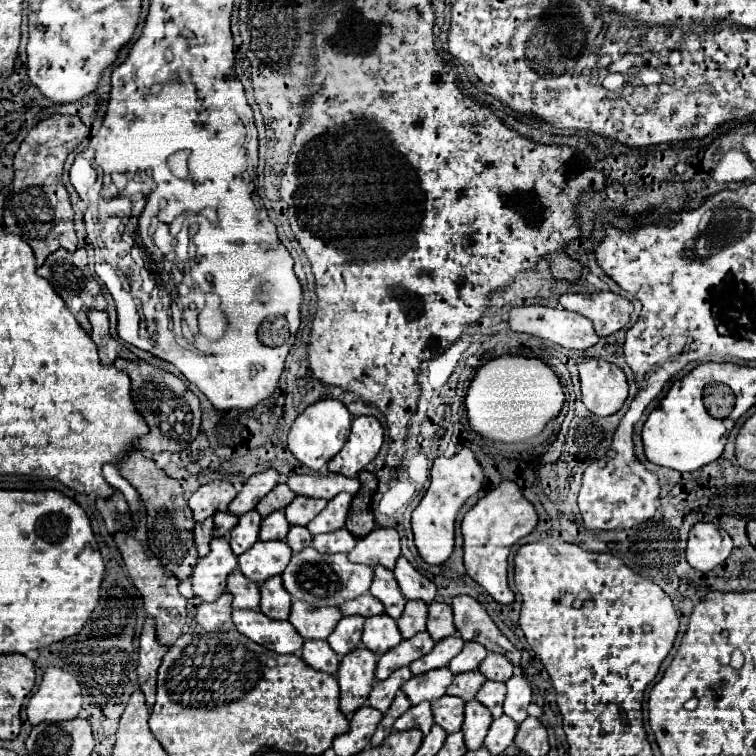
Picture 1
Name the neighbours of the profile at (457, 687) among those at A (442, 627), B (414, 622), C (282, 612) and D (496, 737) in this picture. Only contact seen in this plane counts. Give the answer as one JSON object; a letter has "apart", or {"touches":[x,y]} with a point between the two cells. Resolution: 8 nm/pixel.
{"A":"apart","B":"apart","C":"apart","D":"apart"}

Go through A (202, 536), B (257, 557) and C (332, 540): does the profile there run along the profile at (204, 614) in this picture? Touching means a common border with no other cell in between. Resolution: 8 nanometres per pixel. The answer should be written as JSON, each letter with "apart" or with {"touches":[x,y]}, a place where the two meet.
{"A":"apart","B":"apart","C":"apart"}

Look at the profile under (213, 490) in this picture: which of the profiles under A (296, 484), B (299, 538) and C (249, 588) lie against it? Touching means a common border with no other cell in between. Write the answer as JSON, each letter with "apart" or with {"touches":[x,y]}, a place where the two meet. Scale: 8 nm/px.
{"A":"apart","B":"apart","C":"apart"}

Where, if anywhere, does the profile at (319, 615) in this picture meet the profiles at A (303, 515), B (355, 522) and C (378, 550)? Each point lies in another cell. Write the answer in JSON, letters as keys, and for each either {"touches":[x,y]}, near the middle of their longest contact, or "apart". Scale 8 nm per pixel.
{"A":"apart","B":"apart","C":"apart"}

